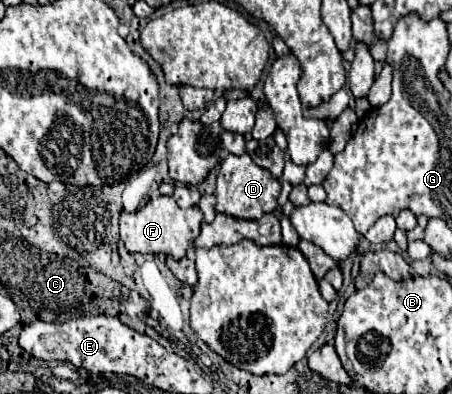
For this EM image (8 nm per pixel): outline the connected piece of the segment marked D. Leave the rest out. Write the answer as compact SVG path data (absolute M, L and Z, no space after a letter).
M230 154L222 160L216 176L216 210L234 218L244 220L258 220L260 216L274 212L278 208L278 194L280 182L268 174L268 170L256 166L248 154L234 156Z

